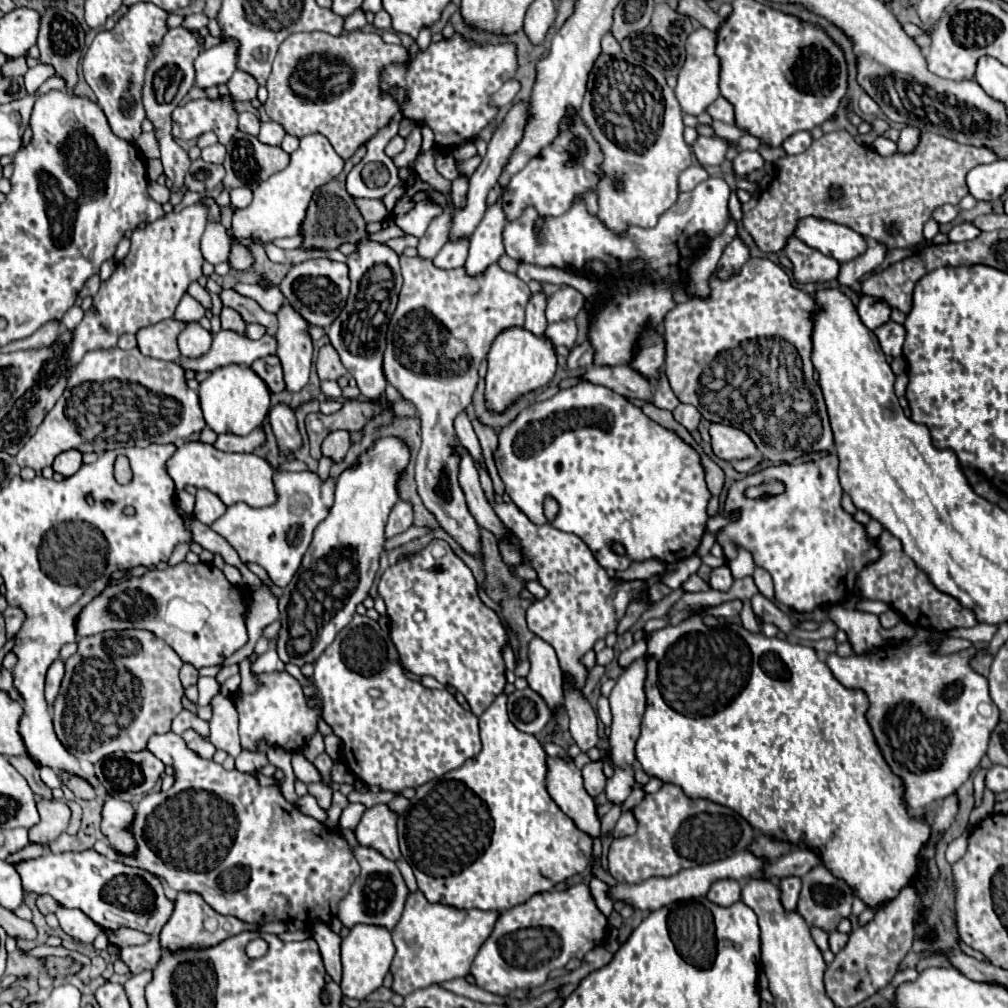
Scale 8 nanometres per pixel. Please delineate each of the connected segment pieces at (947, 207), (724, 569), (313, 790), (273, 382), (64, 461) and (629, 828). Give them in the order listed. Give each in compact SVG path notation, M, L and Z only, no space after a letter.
M944 204L944 206L940 206L940 208L934 210L934 220L940 222L940 224L952 222L956 216L958 216L958 208L952 206L952 204Z
M724 564L724 566L718 566L718 568L714 568L712 570L712 574L710 574L710 586L714 588L714 590L728 590L730 586L732 586L732 582L734 582L734 578L732 578L732 574L730 574L730 568Z
M312 782L312 784L308 784L308 794L312 794L324 810L330 808L332 788L330 788L326 782Z
M266 356L266 358L260 358L256 360L252 366L250 366L268 386L270 392L282 392L286 386L284 386L284 380L282 380L282 368L280 368L280 360L276 356Z
M66 450L58 454L52 468L54 472L60 472L62 476L72 476L82 466L82 454L78 450Z
M624 812L614 826L614 838L624 838L634 832L636 832L636 820L634 820L632 812Z

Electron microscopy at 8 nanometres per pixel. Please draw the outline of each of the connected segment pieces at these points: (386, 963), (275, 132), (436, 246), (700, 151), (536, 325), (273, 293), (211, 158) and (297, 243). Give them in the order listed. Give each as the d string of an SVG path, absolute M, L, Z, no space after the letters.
M358 924L350 930L350 934L342 940L342 992L348 998L366 1000L374 990L378 990L384 982L384 976L390 972L394 956L392 935L386 928Z
M264 122L260 128L260 134L258 134L258 140L264 144L270 144L270 146L278 146L282 142L284 134L286 134L286 130L282 130L282 126L278 126L278 122Z
M448 202L446 206L442 206L442 214L438 218L434 218L434 222L428 226L426 234L420 238L418 256L434 258L434 254L438 254L438 250L448 242L446 226L450 226L450 210L454 210L454 206L456 206L454 202Z
M698 136L692 144L692 150L702 166L716 166L724 162L724 154L728 150L728 142L720 136Z
M544 290L540 292L534 292L530 296L530 302L526 304L526 322L524 322L524 328L542 336L544 330L546 330L546 316L544 316L544 310L546 310L546 294Z
M236 284L234 286L236 288L236 292L240 292L240 294L244 294L244 296L250 296L250 298L254 298L266 312L270 312L270 314L278 314L278 310L280 310L280 290L278 288L272 288L272 290L268 290L268 292L264 292L262 288L258 288L258 286L252 286L252 284Z
M214 144L214 146L208 146L208 148L202 150L202 160L204 162L218 162L218 164L222 164L224 154L226 154L224 146L222 144Z
M298 234L293 237L276 239L273 241L273 243L282 249L290 250L290 249L299 248L302 244L302 240L303 240L302 235Z

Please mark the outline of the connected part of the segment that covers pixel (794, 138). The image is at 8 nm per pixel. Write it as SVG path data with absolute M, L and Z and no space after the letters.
M796 132L790 138L786 138L782 148L788 154L802 154L810 144L812 144L812 134L810 132Z

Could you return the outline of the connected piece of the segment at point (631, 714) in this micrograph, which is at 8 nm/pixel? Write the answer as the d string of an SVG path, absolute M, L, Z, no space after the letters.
M638 658L634 660L624 674L618 678L612 694L610 694L610 708L612 708L612 734L610 734L610 746L612 746L612 762L616 764L616 772L614 776L606 782L606 794L610 798L610 802L624 802L626 796L630 794L630 788L634 784L634 772L632 772L632 764L636 762L634 756L634 744L640 736L640 724L642 724L642 714L646 708L646 694L644 694L644 684L646 684L646 664L648 658Z

